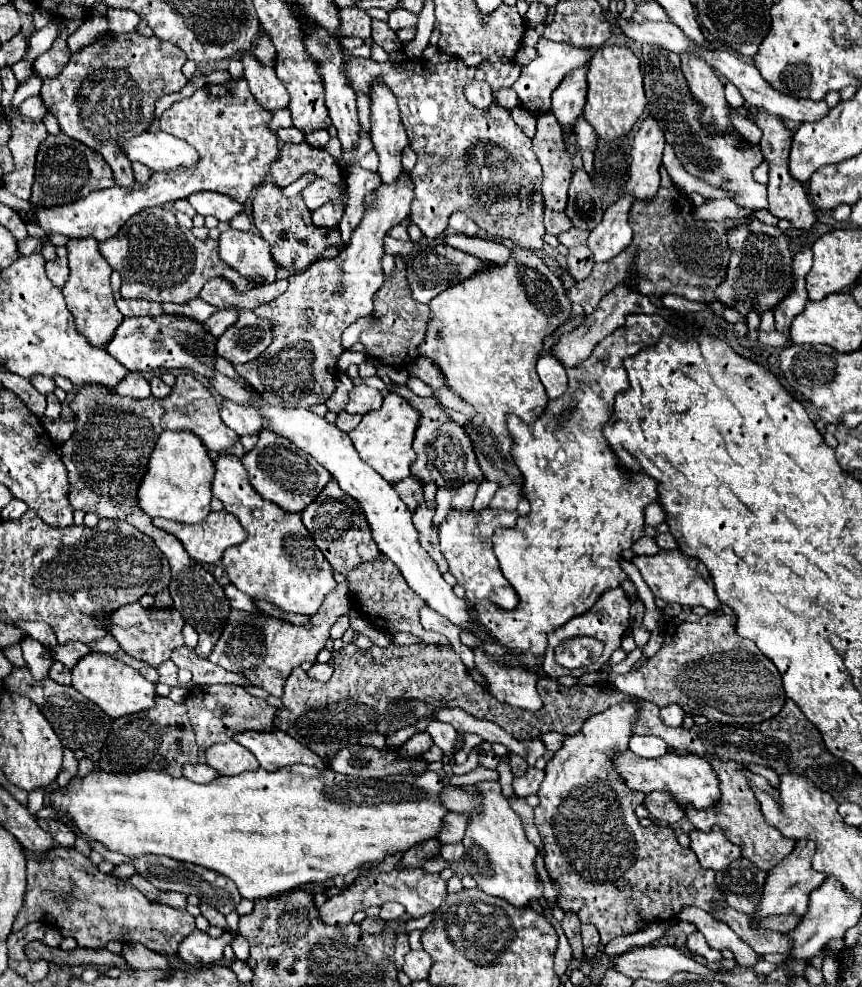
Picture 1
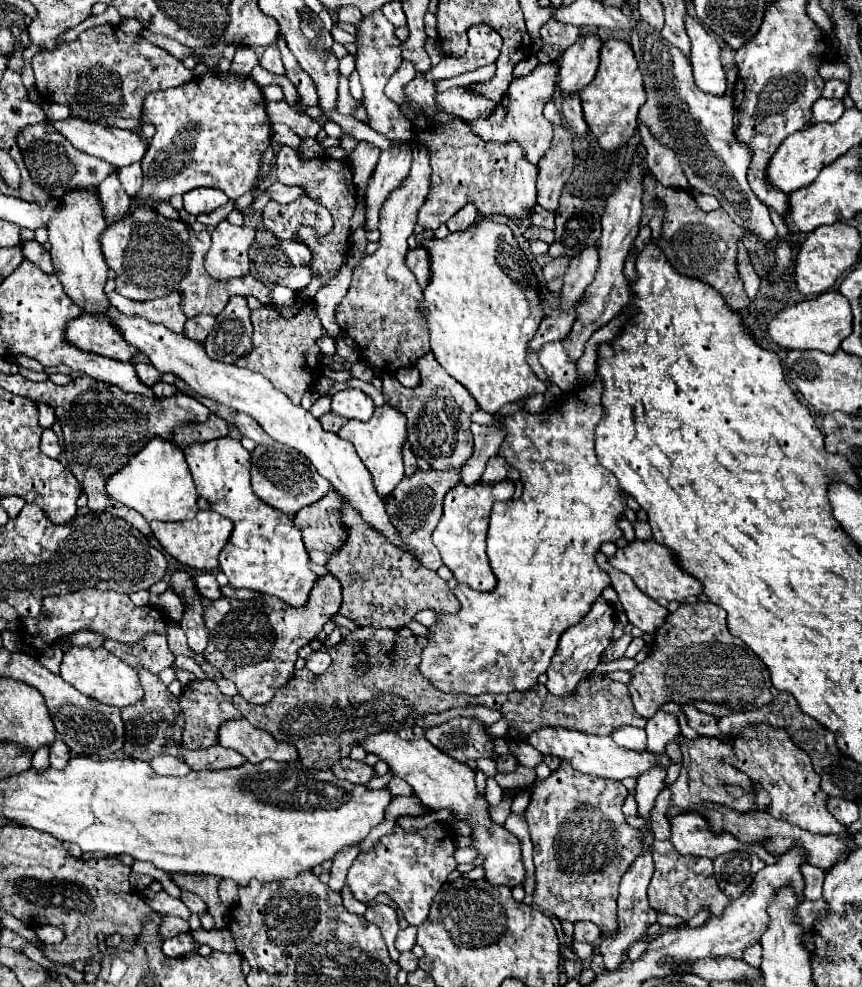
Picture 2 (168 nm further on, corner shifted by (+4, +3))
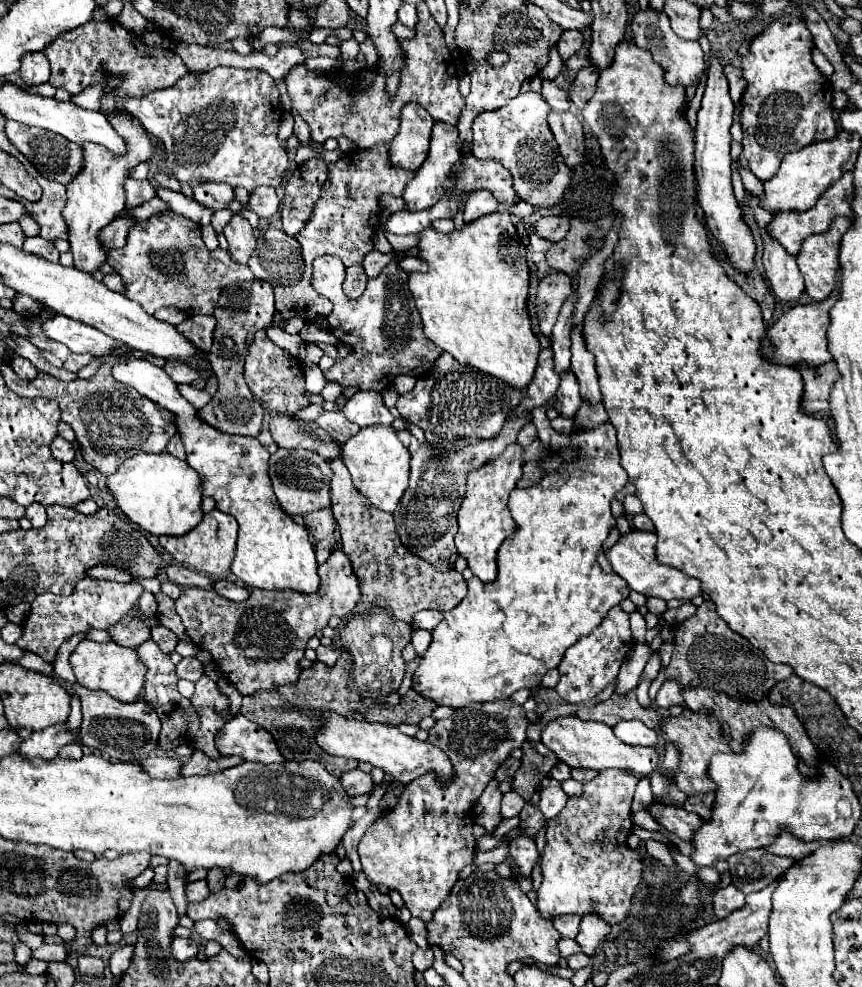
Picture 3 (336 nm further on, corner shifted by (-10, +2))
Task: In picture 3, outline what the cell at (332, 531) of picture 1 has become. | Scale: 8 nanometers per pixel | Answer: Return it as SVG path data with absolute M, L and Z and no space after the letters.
M324 507L324 509L318 509L314 513L308 513L304 517L308 529L314 533L316 537L316 557L318 557L318 563L324 563L340 545L342 545L342 539L340 539L340 529L338 529L338 523L334 521L334 515L332 515L332 509L330 507Z

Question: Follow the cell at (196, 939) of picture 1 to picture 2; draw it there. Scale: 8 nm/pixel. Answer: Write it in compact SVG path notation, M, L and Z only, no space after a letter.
M180 934L180 936L174 936L174 938L168 938L164 944L162 944L162 950L166 956L170 958L182 958L182 956L188 956L196 950L196 944L192 940L190 934Z

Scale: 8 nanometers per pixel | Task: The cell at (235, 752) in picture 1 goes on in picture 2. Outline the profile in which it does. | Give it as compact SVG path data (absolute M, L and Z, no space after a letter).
M210 746L202 750L186 750L184 762L192 770L224 770L224 768L236 768L246 762L238 752L222 748L222 746Z

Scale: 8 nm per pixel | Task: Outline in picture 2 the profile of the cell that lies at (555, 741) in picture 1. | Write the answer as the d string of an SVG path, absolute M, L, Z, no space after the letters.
M540 728L532 734L528 734L526 742L530 746L534 746L536 750L540 750L540 754L550 754L550 756L558 756L560 760L568 760L574 766L574 770L578 770L578 772L594 774L594 776L608 778L608 780L624 780L628 776L638 778L652 766L664 766L664 768L670 766L668 756L626 750L626 748L618 746L610 736L590 736L590 734L574 730L574 728Z

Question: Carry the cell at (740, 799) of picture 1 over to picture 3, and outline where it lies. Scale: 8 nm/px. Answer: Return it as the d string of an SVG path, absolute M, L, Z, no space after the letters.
M684 711L680 717L668 717L668 721L662 723L662 737L664 741L672 741L676 743L676 747L680 749L680 771L674 779L676 787L686 793L686 795L708 795L716 791L716 783L712 783L712 779L708 779L708 763L712 759L712 755L716 753L730 753L730 745L724 739L724 731L720 727L720 723L706 719L706 715L702 713L692 713L692 711Z

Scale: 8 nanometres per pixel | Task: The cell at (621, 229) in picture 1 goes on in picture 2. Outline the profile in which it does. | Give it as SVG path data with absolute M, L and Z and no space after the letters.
M596 246L582 250L582 254L570 260L564 286L560 290L560 308L564 312L576 306L576 302L584 294L584 288L594 280L596 270L598 270L598 248Z

